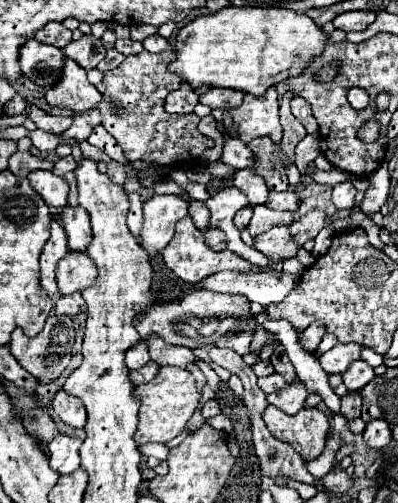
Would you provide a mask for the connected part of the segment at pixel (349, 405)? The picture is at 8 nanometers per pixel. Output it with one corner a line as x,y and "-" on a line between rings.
357,391
341,397
341,413
347,421
353,421
353,419
361,417
361,397
359,397

